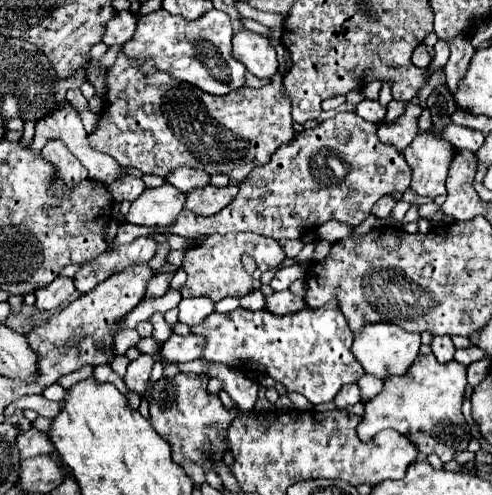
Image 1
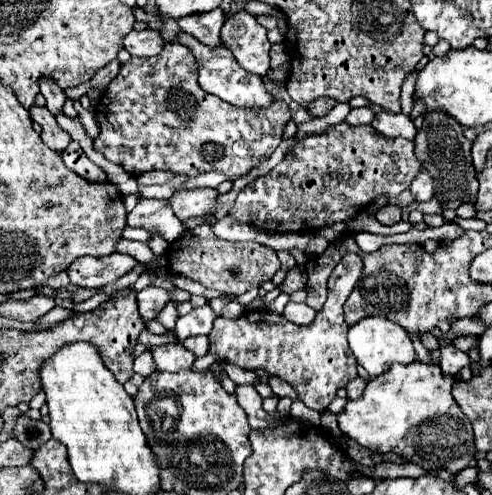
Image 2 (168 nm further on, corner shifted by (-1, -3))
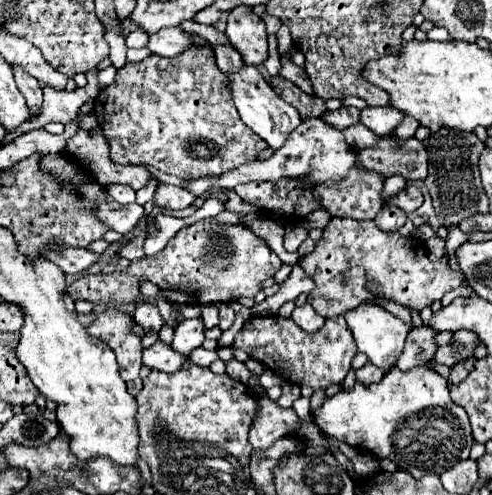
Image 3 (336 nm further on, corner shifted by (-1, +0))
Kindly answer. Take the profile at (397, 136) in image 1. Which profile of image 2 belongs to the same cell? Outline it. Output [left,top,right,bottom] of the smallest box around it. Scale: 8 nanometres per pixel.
[371,111,417,139]

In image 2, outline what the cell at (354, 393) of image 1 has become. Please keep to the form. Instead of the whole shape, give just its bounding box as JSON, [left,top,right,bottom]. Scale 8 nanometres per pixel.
[347,377,367,399]

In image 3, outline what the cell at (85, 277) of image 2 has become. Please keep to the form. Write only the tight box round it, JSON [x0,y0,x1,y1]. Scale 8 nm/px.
[45,248,99,274]

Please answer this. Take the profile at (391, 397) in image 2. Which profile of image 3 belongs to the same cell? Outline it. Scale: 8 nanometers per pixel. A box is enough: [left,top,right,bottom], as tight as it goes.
[313,366,473,478]

